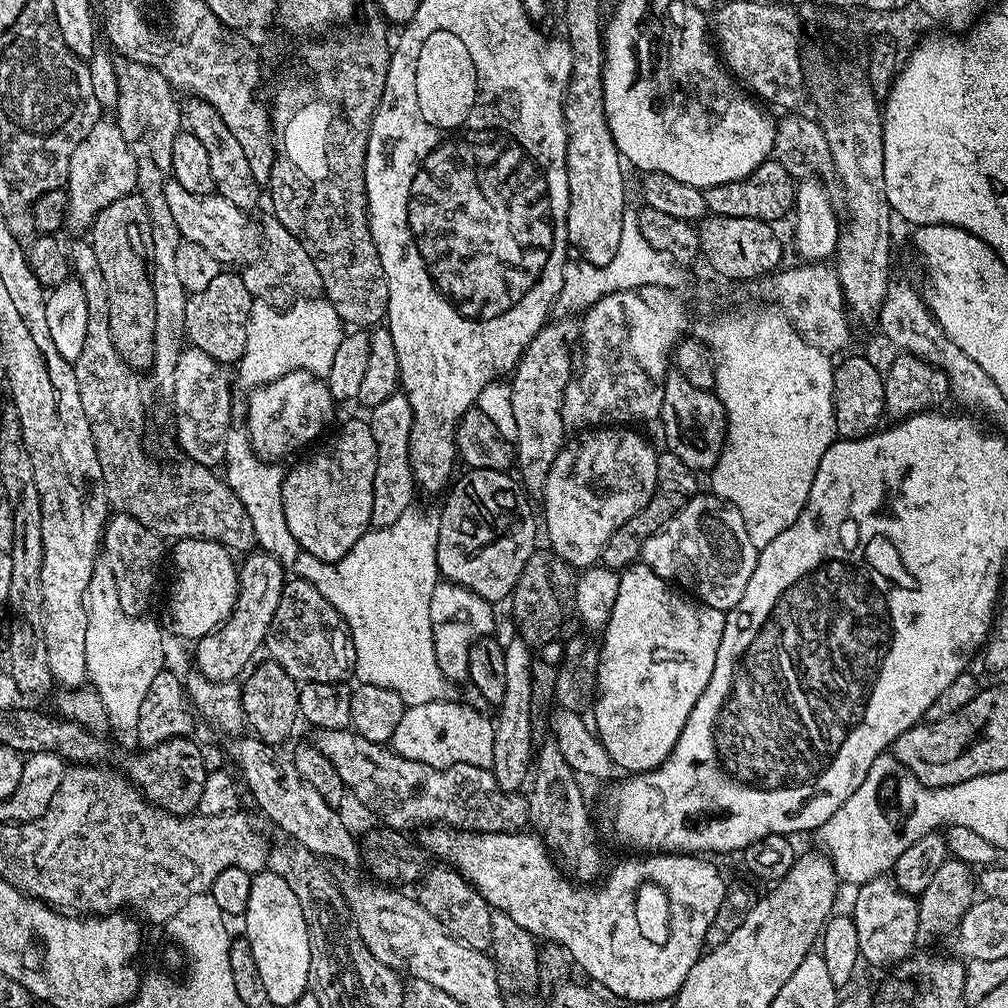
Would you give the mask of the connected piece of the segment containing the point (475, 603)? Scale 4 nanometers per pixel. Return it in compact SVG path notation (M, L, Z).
M441 579L434 586L434 594L430 602L432 645L436 651L440 669L444 671L449 681L468 680L468 659L474 642L478 642L483 636L491 636L497 631L496 612L492 608L495 607L489 601L474 594L468 588L463 588L460 584L451 584L448 580Z

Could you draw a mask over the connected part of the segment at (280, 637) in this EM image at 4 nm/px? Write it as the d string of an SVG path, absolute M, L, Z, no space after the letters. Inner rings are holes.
M299 578L287 581L278 601L278 608L270 622L266 641L267 655L290 678L298 682L330 682L339 684L347 681L356 671L356 651L348 623L318 594L316 587Z

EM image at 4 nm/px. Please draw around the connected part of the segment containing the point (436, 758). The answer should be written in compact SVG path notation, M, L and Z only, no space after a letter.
M451 698L422 702L422 706L407 706L402 714L402 722L394 729L390 747L402 758L410 758L414 762L435 764L437 766L451 766L453 764L469 764L479 768L491 769L494 762L494 734L493 721L487 720L476 708L466 708L462 704L455 704Z

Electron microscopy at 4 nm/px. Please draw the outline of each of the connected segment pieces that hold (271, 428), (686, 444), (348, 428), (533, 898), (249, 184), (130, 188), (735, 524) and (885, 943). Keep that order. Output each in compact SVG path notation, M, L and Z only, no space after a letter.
M291 372L274 382L251 389L247 396L248 441L256 455L269 462L283 461L283 456L299 448L307 449L313 442L319 441L325 435L324 427L332 420L334 401L328 385L311 372Z
M675 370L669 371L664 380L662 394L662 410L659 419L664 420L664 436L668 439L667 451L678 454L686 466L693 470L711 470L718 462L726 442L728 419L722 402L712 390L698 390L691 382L686 382L682 374Z
M367 419L348 420L330 436L316 446L321 448L313 447L305 460L298 461L292 469L289 467L282 482L282 510L286 514L286 526L290 526L290 534L294 534L301 549L314 554L314 558L319 560L340 560L351 550L354 542L369 531L374 506L374 470L378 462L378 446Z
M428 826L421 832L424 833L418 836L418 843L428 853L429 857L436 859L437 856L440 859L437 861L450 862L451 867L455 868L468 883L479 890L482 898L486 898L486 902L491 908L504 911L514 922L528 930L535 938L545 936L546 939L553 940L556 944L562 944L569 954L576 959L577 966L589 976L589 978L587 977L589 981L597 980L597 982L592 982L599 985L605 993L611 994L620 1002L633 1000L633 1005L636 1006L655 1000L672 1000L675 997L676 992L682 986L682 982L686 982L686 974L690 974L690 970L694 970L694 962L698 962L705 951L707 930L711 928L715 915L718 913L718 908L722 904L726 887L726 879L724 880L723 874L708 861L711 859L700 854L644 854L639 857L641 860L624 860L621 864L614 865L612 873L610 873L610 868L602 882L595 886L585 886L583 883L573 882L565 875L560 864L554 859L552 852L549 851L539 835L531 834L532 836L527 836L527 831L524 830L519 832L465 832L459 828L449 828L447 826Z
M192 98L188 105L186 103L183 105L182 113L187 131L194 133L198 142L202 142L202 146L206 149L210 161L210 178L214 178L215 193L232 202L240 210L251 211L250 208L258 202L260 192L262 196L262 186L254 178L254 173L250 170L250 162L247 161L246 153L242 151L238 138L230 134L218 110L214 110L214 106L206 100Z
M102 118L92 126L90 133L70 156L70 170L65 187L68 196L65 227L76 232L74 234L89 231L96 216L110 202L131 195L137 189L137 164L134 154L126 146L117 123L107 120Z
M697 494L685 499L680 513L665 528L646 538L640 560L701 604L727 614L746 594L746 582L754 574L757 555L758 545L750 542L748 527L736 507L717 496Z
M887 875L876 876L855 889L856 901L850 915L858 930L861 957L872 964L896 964L912 952L912 943L921 935L917 897L908 896Z

